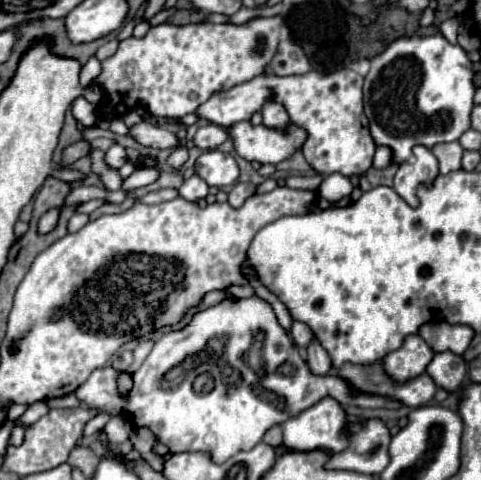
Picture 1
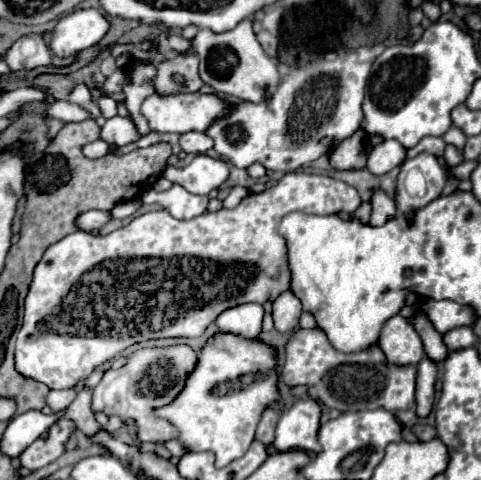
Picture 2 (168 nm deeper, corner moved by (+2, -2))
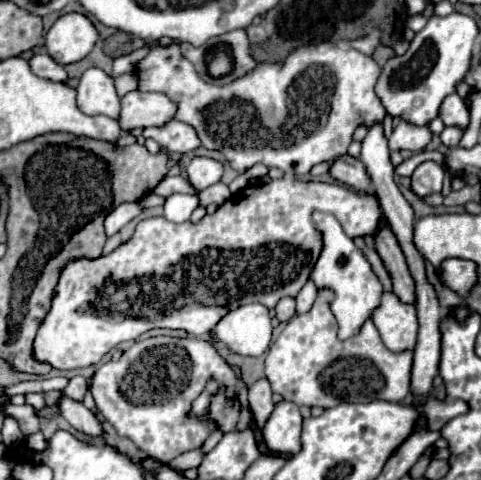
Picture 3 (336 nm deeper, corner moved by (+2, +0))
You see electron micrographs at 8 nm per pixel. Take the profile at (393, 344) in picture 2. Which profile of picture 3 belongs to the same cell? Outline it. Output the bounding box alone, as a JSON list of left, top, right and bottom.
[372,292,418,350]

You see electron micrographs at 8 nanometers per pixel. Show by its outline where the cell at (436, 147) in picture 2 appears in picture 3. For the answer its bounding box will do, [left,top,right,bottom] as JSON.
[388,120,434,152]

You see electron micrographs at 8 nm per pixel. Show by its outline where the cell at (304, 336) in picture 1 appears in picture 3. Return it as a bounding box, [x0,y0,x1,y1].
[276,298,296,322]

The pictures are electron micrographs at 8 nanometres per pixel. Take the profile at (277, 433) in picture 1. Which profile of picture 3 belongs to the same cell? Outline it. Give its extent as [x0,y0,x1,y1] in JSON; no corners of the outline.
[248,380,274,430]

